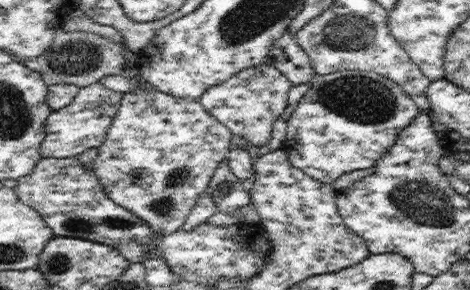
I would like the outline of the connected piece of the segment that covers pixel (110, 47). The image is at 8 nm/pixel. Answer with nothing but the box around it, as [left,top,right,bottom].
[24,30,125,88]

